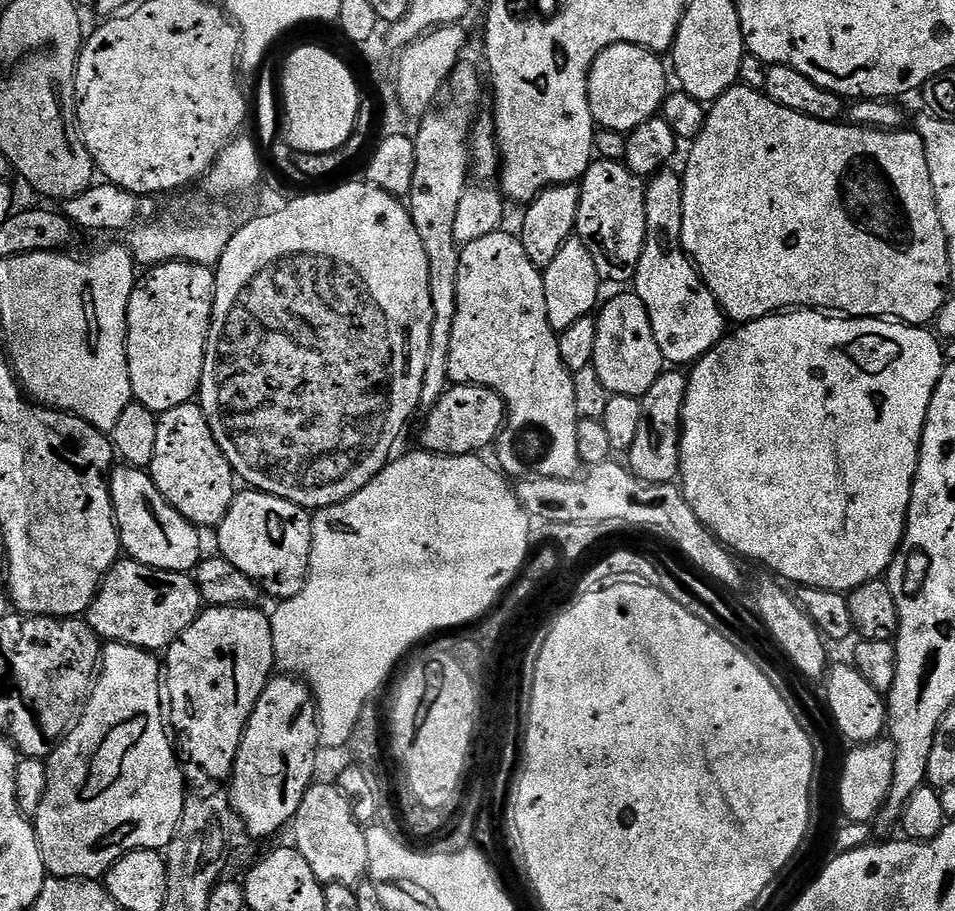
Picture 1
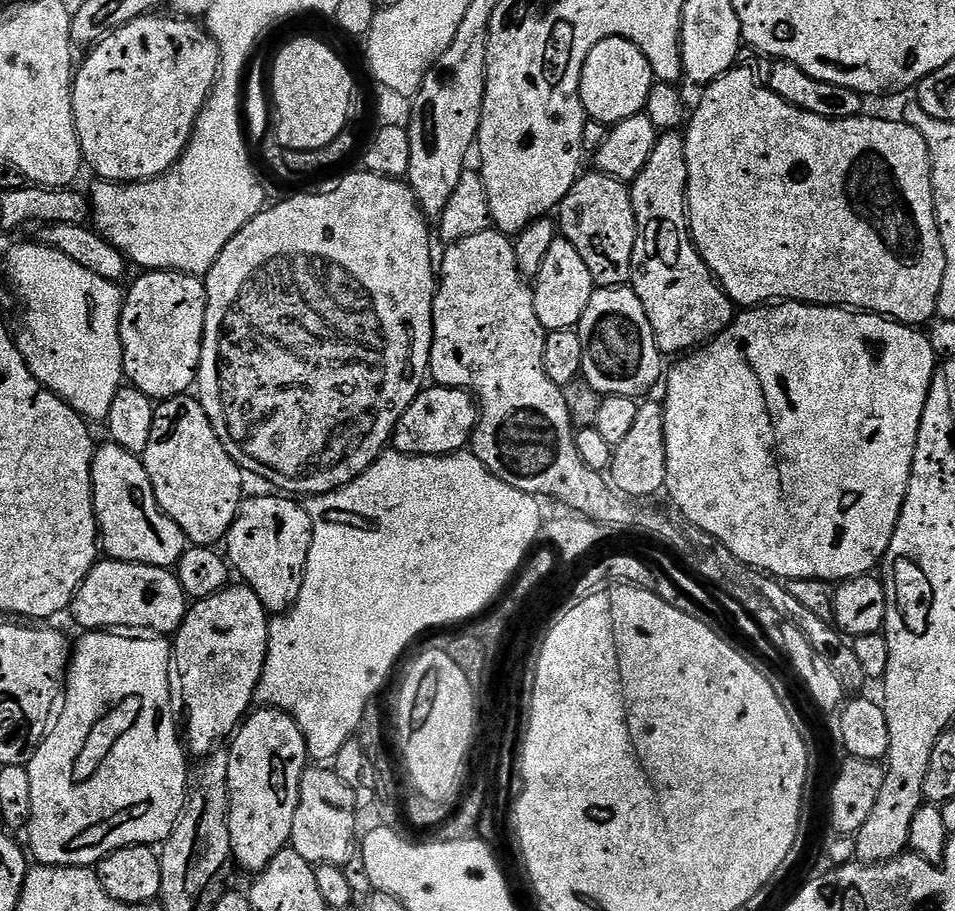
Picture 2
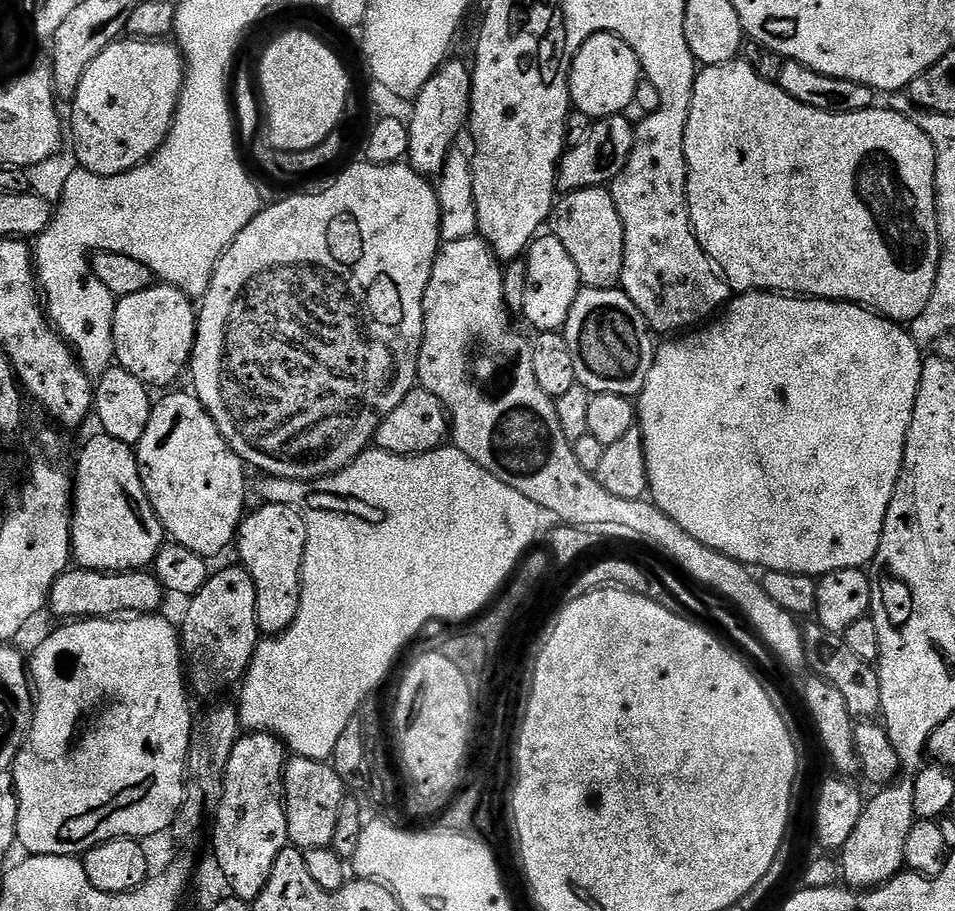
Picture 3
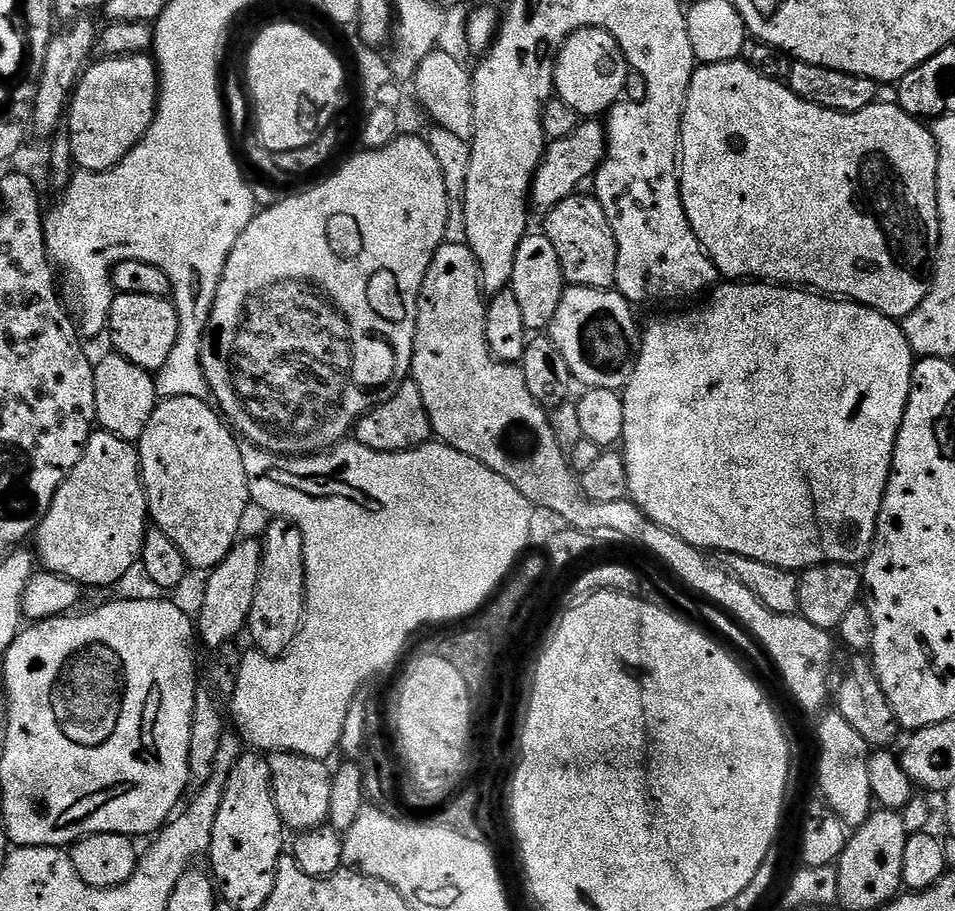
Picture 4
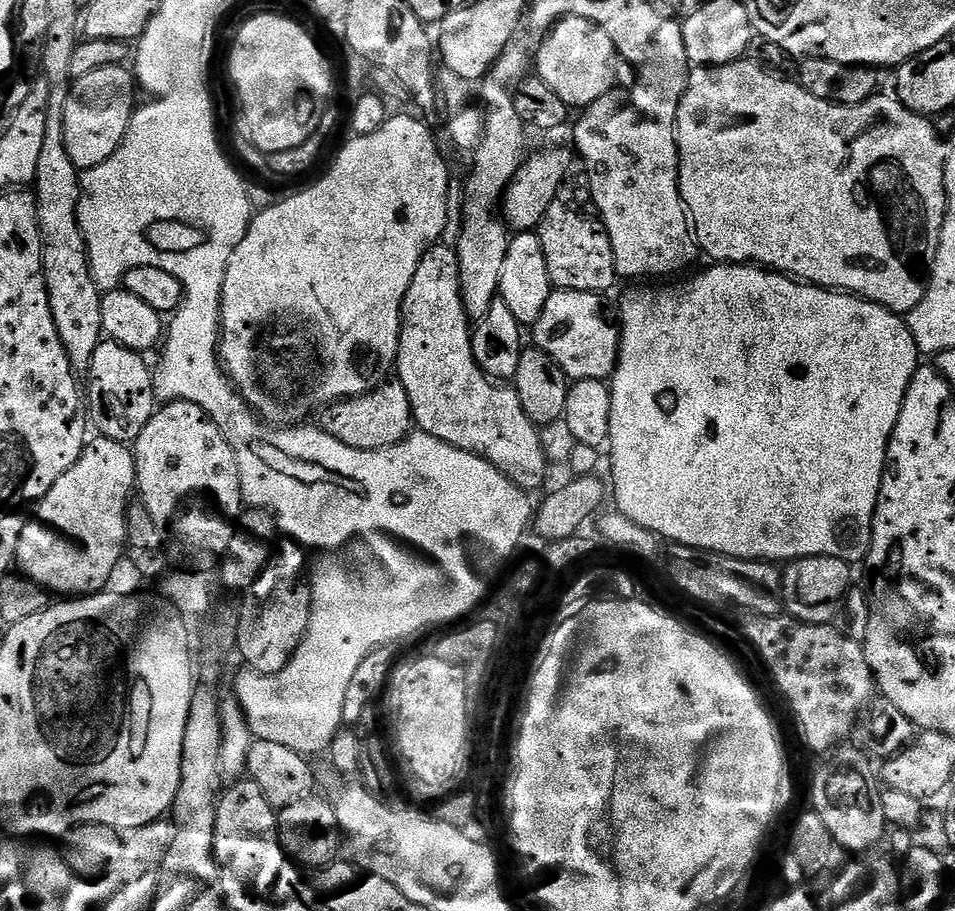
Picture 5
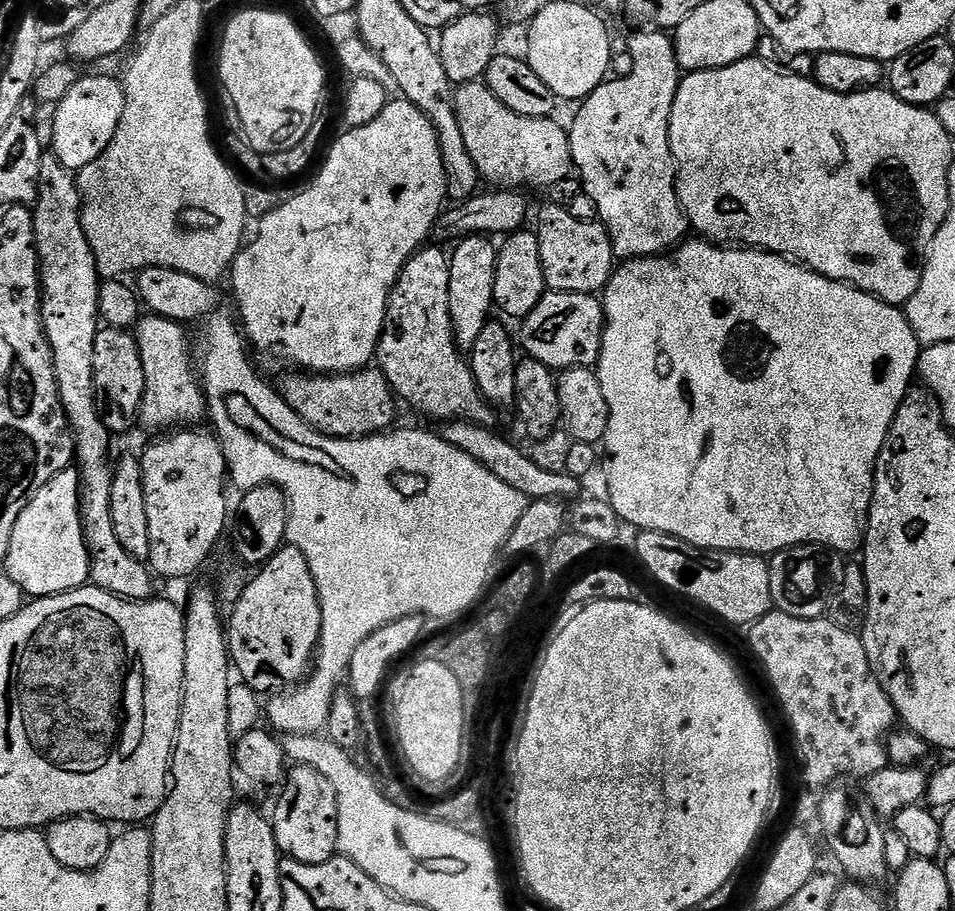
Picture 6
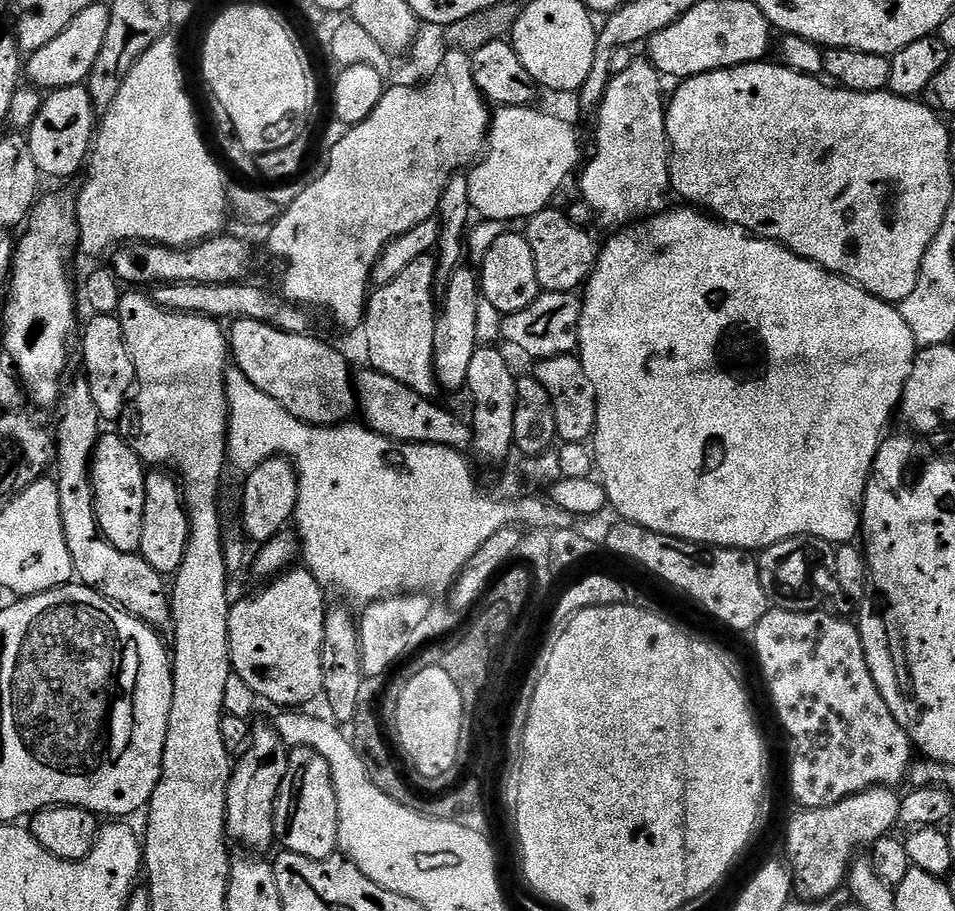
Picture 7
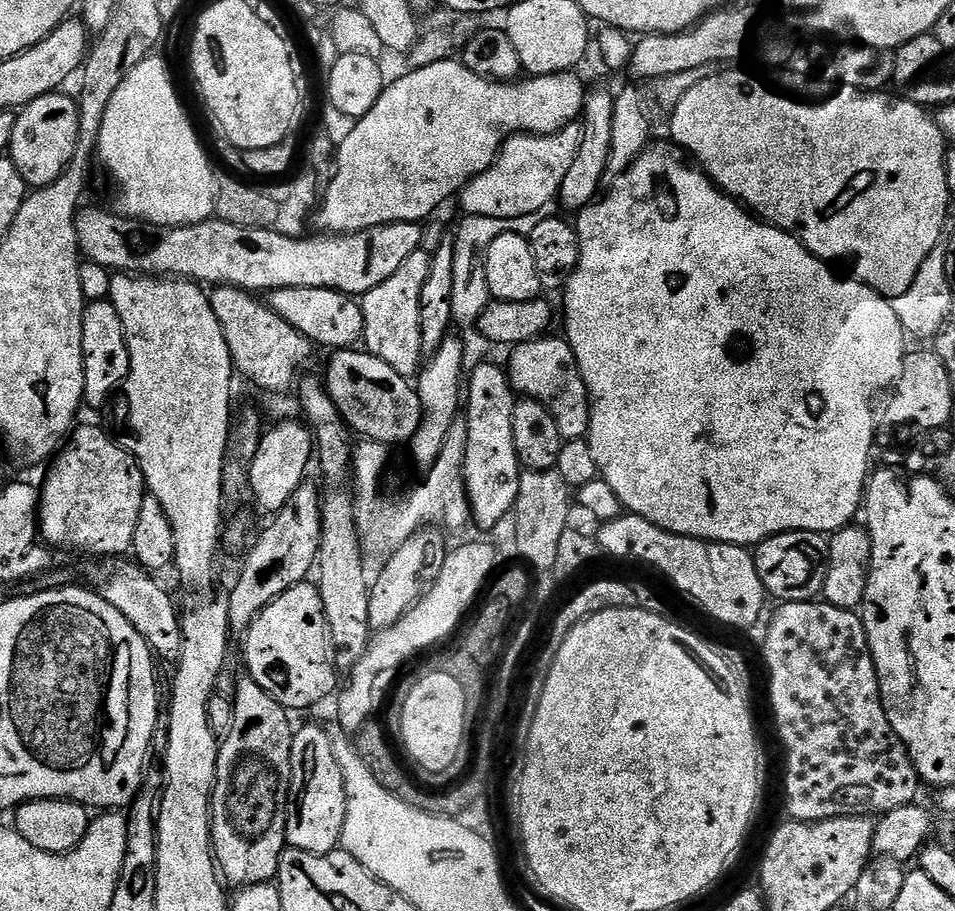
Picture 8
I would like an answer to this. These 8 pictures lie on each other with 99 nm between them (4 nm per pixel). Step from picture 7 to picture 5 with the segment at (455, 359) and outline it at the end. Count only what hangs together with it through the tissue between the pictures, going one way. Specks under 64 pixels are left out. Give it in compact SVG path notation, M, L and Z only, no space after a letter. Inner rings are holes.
M512 48L493 66L492 80L485 79L479 85L481 88L478 88L478 96L496 112L487 113L484 135L474 149L476 165L473 166L472 173L468 176L468 185L464 188L464 229L460 232L460 241L455 241L454 244L460 263L464 308L472 322L486 318L486 310L490 310L500 291L502 262L506 262L510 232L503 219L498 218L498 205L508 189L508 183L516 176L524 160L522 150L526 128L517 107L514 106L513 98L516 85L529 73L531 64L530 56L528 58L524 51Z

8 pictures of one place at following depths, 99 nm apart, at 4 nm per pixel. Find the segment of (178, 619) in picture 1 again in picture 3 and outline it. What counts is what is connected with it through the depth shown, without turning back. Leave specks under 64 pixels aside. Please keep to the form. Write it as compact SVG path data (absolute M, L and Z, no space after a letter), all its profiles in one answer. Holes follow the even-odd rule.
M73 567L63 572L48 595L48 608L68 622L77 618L120 618L125 614L156 614L161 611L166 593L148 570L130 572L95 572L89 568Z

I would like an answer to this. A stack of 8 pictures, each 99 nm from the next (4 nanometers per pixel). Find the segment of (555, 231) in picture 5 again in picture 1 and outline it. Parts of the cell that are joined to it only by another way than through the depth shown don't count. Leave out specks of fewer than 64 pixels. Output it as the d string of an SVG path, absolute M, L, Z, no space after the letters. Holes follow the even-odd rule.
M593 159L579 181L578 218L575 235L590 250L601 281L624 284L635 281L646 242L646 184L619 160Z

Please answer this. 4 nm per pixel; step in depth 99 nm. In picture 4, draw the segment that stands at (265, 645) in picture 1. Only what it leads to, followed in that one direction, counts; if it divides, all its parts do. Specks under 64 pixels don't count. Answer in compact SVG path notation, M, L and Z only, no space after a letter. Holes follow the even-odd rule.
M241 539L226 554L226 558L218 567L207 573L208 585L204 588L204 601L200 604L200 620L198 616L198 636L211 650L219 650L231 644L236 635L245 631L248 615L254 606L254 594L258 590L260 567L264 561L264 546L259 539Z

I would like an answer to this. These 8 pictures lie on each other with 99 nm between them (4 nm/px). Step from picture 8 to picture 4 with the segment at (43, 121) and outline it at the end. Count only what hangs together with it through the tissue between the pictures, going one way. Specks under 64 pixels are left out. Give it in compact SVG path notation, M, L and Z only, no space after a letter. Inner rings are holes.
M151 55L97 59L80 77L66 113L66 131L73 161L86 172L109 172L114 165L122 162L122 158L126 158L126 154L130 154L135 144L140 143L140 139L152 125L152 119L156 117L157 103L158 69Z

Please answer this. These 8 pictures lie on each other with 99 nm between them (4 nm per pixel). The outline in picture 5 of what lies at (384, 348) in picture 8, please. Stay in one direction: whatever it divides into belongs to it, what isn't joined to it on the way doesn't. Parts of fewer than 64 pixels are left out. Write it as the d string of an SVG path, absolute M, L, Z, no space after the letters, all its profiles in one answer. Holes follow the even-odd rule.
M437 242L425 250L418 262L410 290L406 290L404 304L400 307L400 345L394 372L400 384L406 386L415 427L450 446L483 456L525 490L540 488L544 484L544 475L550 469L550 461L542 450L540 428L522 408L515 387L494 382L480 369L472 349L472 330L462 298L456 249Z

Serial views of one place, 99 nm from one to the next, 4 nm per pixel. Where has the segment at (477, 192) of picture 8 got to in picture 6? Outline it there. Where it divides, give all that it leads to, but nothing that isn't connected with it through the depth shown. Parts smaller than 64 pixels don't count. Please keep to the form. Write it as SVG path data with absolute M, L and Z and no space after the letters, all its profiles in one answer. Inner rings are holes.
M470 80L455 89L456 117L462 126L462 138L466 142L466 150L470 150L470 158L474 158L474 166L478 166L478 174L485 185L495 186L500 190L529 190L528 188L552 188L567 178L573 171L572 151L568 128L560 125L556 118L546 116L523 116L514 114L488 89L488 85L480 80Z

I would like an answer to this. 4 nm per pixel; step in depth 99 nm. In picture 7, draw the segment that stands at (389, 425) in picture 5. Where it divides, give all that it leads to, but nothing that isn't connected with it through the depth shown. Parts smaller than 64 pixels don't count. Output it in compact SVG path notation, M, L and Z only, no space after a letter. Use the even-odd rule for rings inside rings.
M237 320L231 328L230 356L234 366L242 374L246 374L246 378L250 378L250 382L254 382L254 386L258 386L262 394L270 394L270 398L274 398L278 406L294 414L294 418L317 428L331 428L351 421L357 415L358 401L354 371L352 372L347 358L338 349L331 348L324 340L315 340L312 334L283 332L281 328L275 328L272 324L263 324L257 320Z

